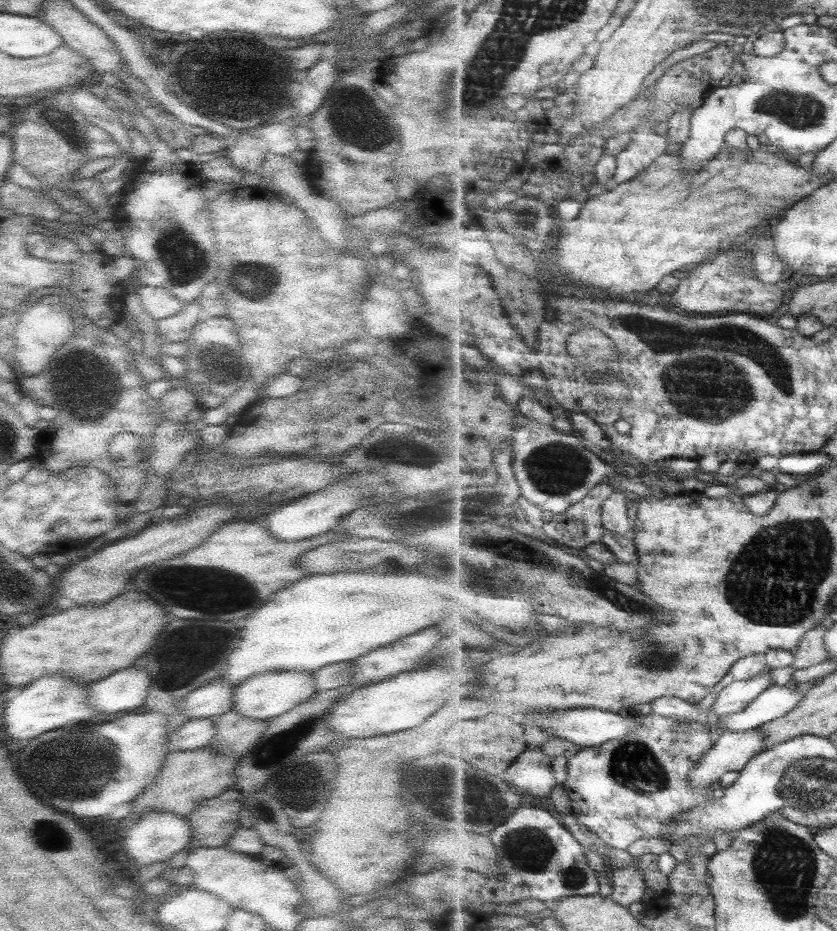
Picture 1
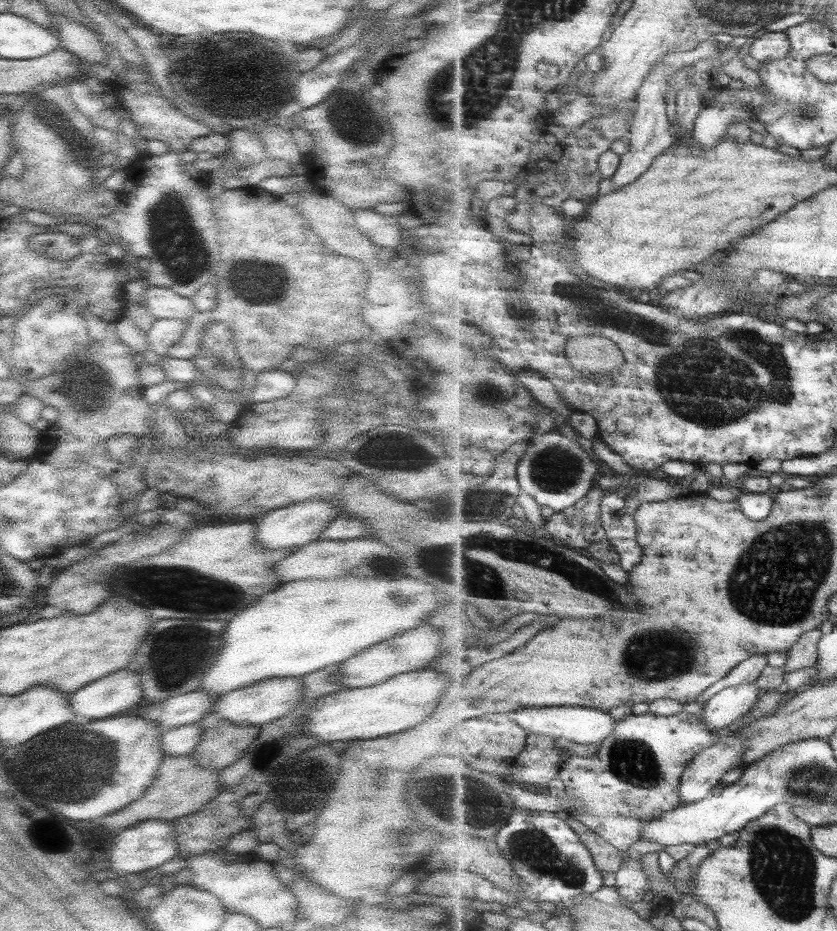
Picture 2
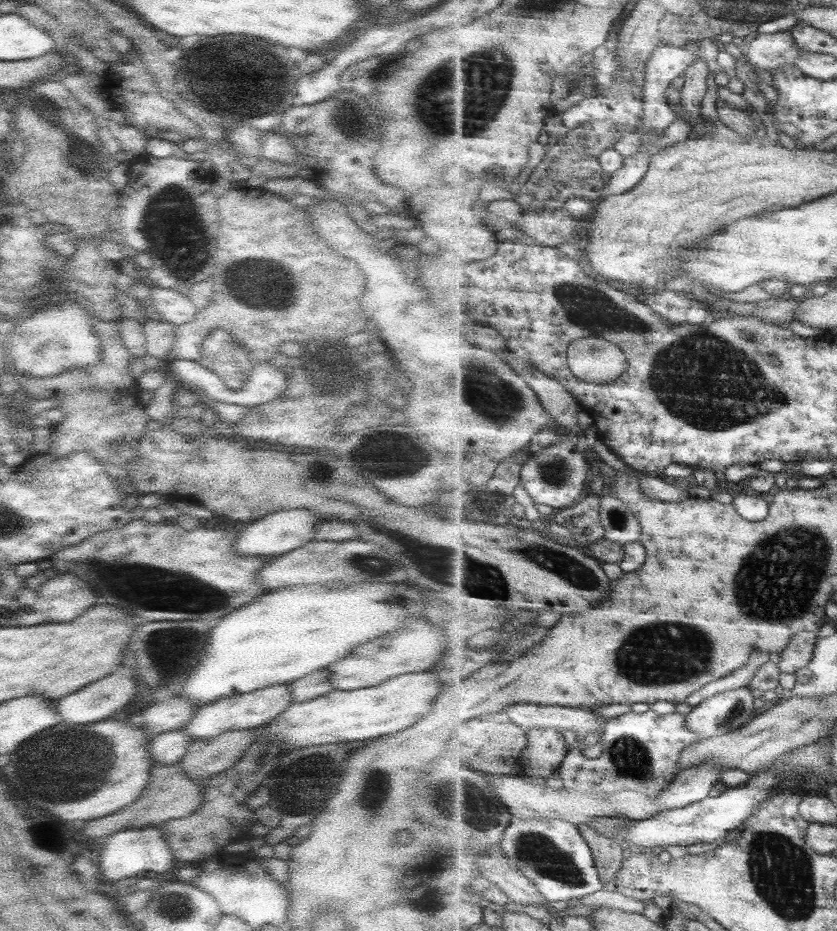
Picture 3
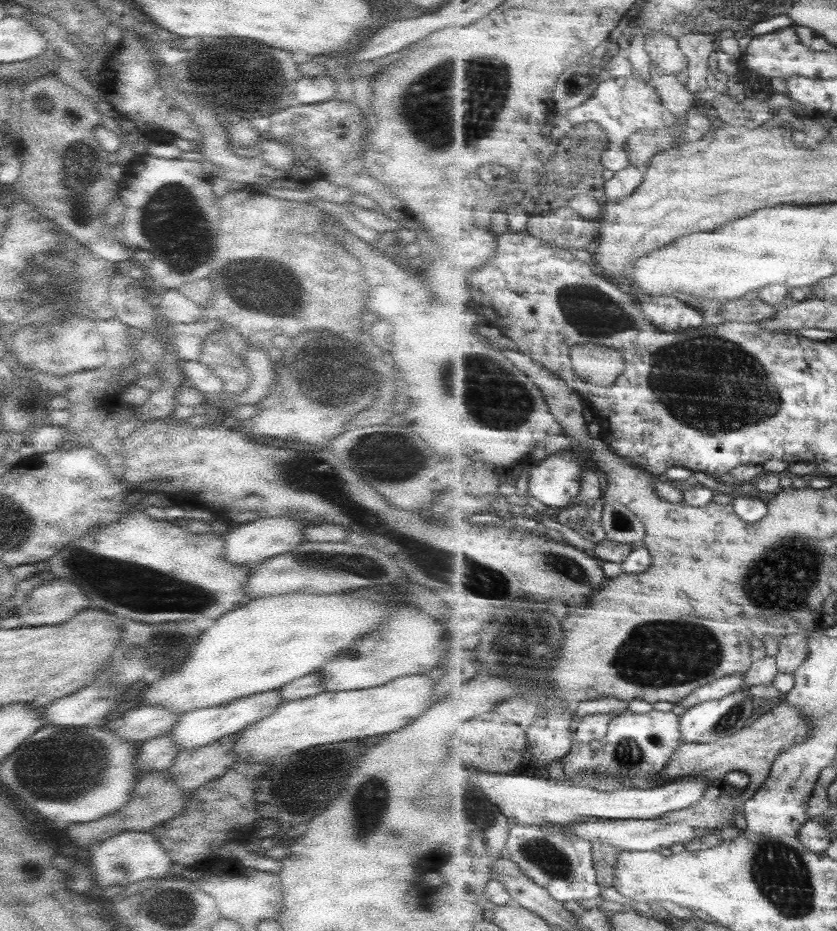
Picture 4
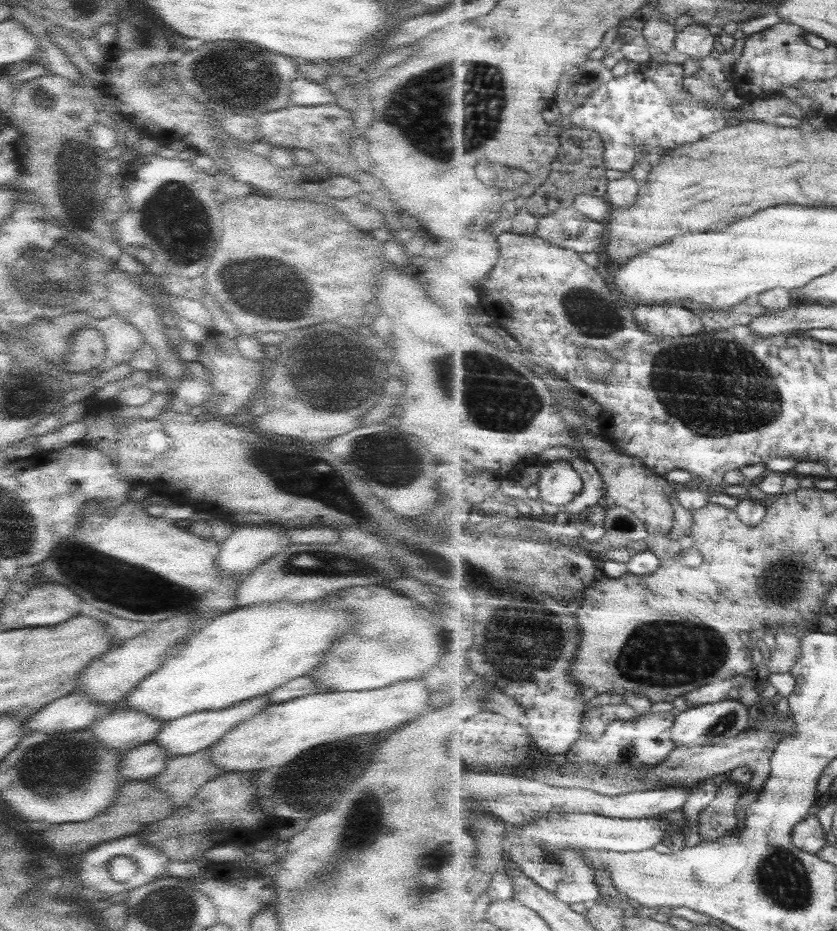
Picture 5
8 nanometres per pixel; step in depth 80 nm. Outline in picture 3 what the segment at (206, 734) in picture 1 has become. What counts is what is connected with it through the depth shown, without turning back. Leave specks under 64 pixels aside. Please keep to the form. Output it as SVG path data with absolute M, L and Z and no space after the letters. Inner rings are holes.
M183 729L162 732L150 737L149 752L152 766L155 764L171 766L179 763L191 741L190 736Z

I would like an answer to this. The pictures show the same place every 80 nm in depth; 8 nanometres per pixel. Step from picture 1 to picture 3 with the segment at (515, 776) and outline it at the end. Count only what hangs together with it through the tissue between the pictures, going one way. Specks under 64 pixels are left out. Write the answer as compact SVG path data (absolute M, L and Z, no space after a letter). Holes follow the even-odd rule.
M533 730L528 732L527 748L520 757L523 778L547 779L559 771L568 753L563 732Z

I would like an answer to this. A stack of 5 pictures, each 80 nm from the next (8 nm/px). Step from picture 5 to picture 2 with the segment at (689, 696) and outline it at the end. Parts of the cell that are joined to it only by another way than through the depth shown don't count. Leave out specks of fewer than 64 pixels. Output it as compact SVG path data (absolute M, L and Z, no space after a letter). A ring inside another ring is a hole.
M750 655L747 660L739 663L729 675L719 680L719 682L710 686L703 694L696 700L696 702L707 702L712 696L718 694L723 689L739 686L747 683L755 683L762 675L763 669L767 668L767 655Z

